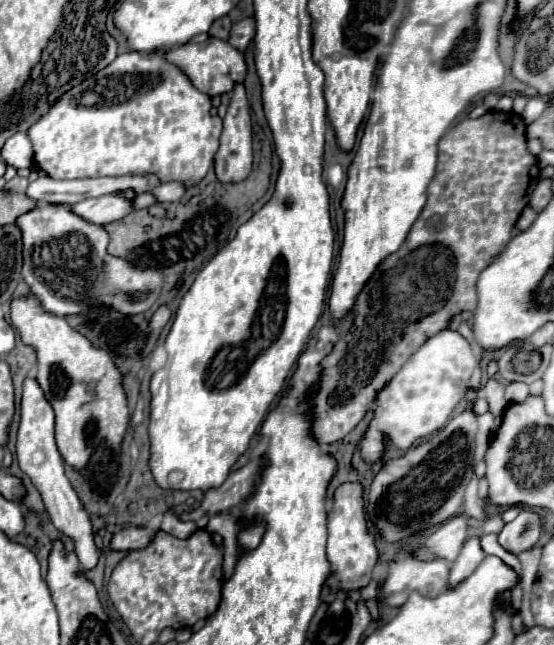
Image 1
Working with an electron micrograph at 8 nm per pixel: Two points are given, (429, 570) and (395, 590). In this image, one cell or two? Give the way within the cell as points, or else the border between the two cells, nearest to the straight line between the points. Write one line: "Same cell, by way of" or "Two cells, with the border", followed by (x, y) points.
Same cell, by way of (398, 584)

